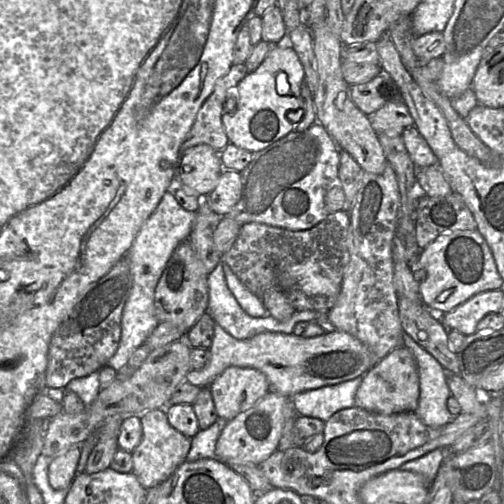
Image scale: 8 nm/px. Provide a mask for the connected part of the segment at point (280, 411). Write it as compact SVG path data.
M269 391L250 409L241 412L228 421L216 444L216 457L227 465L260 465L276 449L282 435L285 416L294 416L295 409L291 397Z

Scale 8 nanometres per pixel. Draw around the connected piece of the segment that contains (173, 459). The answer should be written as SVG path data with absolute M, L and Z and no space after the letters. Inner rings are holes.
M153 409L141 414L143 436L132 452L133 470L145 489L152 489L166 481L186 461L191 448L191 438L180 433L169 423L165 409Z

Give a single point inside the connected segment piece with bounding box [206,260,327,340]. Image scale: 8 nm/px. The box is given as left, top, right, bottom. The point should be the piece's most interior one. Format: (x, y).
(222, 306)

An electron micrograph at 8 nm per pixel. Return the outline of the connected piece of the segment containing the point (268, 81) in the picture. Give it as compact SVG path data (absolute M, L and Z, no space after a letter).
M284 43L275 44L259 67L238 83L231 96L231 111L223 108L222 123L229 142L251 153L294 131L304 115L301 96L304 68L295 50Z

